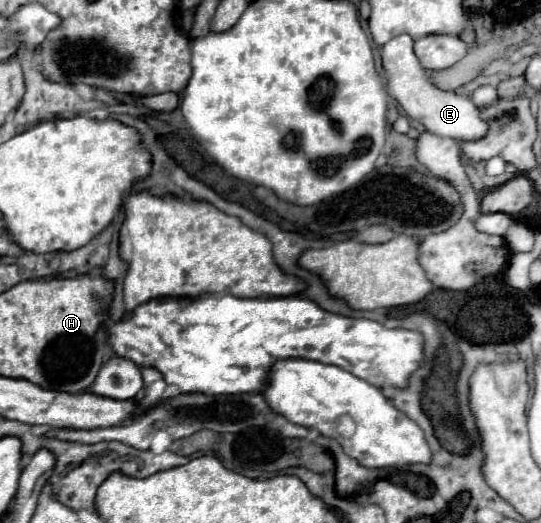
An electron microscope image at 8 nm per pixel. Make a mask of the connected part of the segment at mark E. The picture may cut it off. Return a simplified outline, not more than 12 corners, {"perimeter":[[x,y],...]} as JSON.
{"perimeter":[[399,34],[383,44],[389,96],[429,132],[479,140],[487,124],[467,96],[429,82]]}

